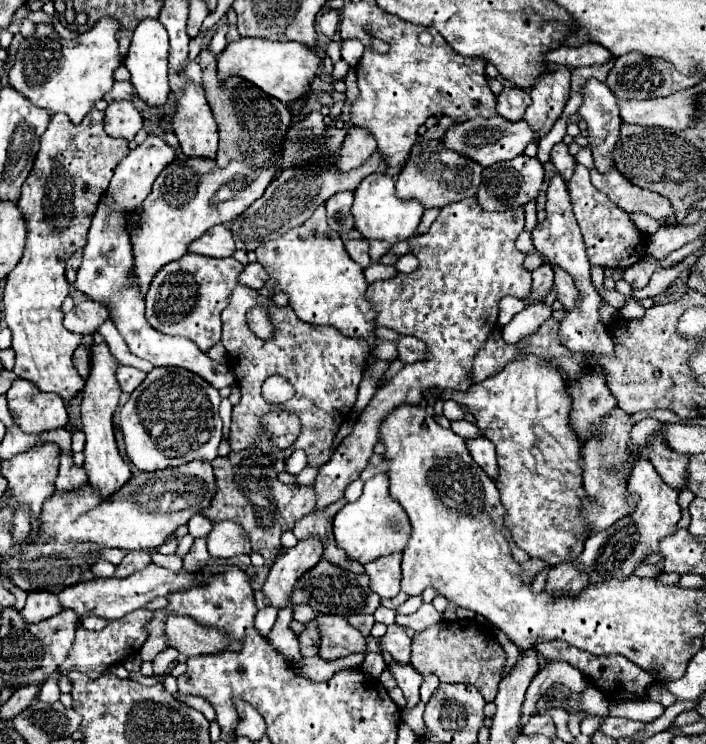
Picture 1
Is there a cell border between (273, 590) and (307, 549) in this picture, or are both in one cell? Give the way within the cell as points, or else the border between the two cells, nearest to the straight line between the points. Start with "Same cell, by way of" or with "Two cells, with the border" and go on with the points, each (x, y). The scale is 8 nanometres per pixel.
Same cell, by way of (276, 568)

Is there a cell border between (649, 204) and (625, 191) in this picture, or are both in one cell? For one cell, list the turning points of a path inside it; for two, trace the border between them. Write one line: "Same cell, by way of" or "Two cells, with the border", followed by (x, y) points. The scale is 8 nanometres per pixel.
Same cell, by way of (637, 200)

